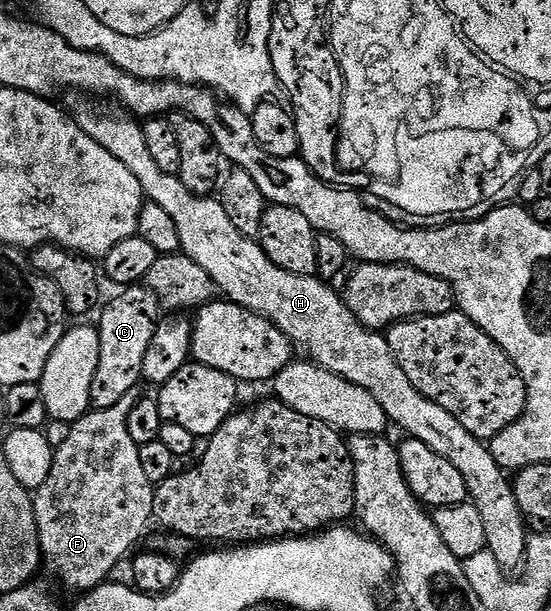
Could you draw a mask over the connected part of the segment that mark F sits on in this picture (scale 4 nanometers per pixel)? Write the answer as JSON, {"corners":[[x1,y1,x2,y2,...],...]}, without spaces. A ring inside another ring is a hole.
{"corners":[[131,392,118,402,118,406,90,410,77,420,70,430,70,438,55,449,49,477,34,492,32,509,38,526,43,563,76,594,90,592,105,583,111,577,108,575,123,562,124,555,126,560,137,547,135,544,143,538,148,524,153,523,154,485,142,471,142,462,138,462,140,446,130,438,127,430,127,419,137,399,137,393]]}

